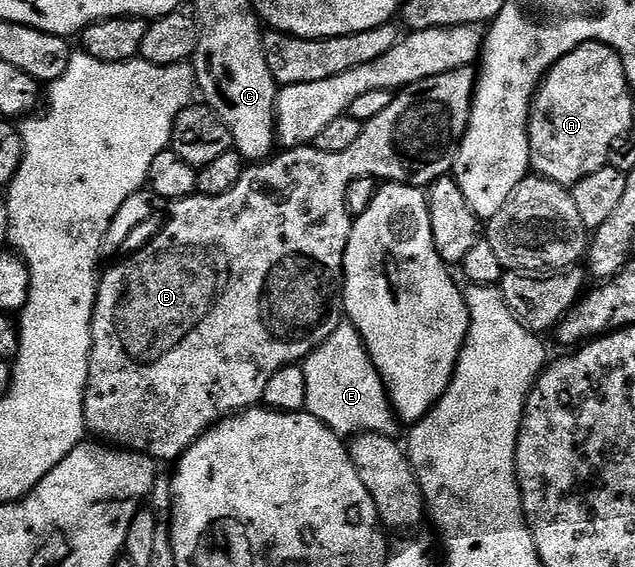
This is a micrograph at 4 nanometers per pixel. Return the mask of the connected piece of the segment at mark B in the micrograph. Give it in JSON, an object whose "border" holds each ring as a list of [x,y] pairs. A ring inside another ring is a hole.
{"border":[[[472,69],[443,72],[443,76],[431,76],[427,80],[419,80],[415,84],[398,90],[393,95],[391,104],[375,116],[375,120],[364,123],[351,148],[343,152],[319,152],[316,146],[296,146],[294,150],[282,149],[276,156],[262,160],[256,164],[246,165],[243,176],[239,176],[239,184],[231,188],[231,192],[223,192],[219,196],[207,196],[196,193],[191,198],[178,202],[170,202],[164,207],[166,222],[157,226],[146,237],[144,244],[130,248],[116,255],[120,262],[129,260],[131,253],[135,256],[147,254],[157,256],[157,260],[149,260],[149,264],[115,264],[117,276],[109,276],[107,280],[97,283],[97,302],[93,305],[93,323],[91,324],[91,348],[89,349],[89,382],[85,386],[85,429],[90,435],[104,440],[117,448],[135,450],[139,454],[147,454],[154,460],[172,463],[180,459],[189,449],[194,438],[216,426],[222,418],[239,414],[243,410],[256,407],[262,401],[264,388],[275,373],[284,366],[304,363],[309,353],[331,332],[335,332],[338,324],[336,317],[329,318],[333,305],[338,305],[343,275],[345,272],[345,253],[349,237],[353,231],[354,219],[347,212],[347,188],[360,178],[375,178],[412,184],[418,188],[428,188],[435,180],[446,177],[452,171],[453,161],[457,155],[457,146],[469,123],[469,112],[473,107],[473,88],[475,74]]]}

